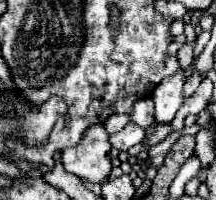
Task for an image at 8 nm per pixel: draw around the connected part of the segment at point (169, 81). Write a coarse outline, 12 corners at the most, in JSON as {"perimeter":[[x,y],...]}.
{"perimeter":[[184,70],[152,92],[154,124],[170,124],[184,104]]}

